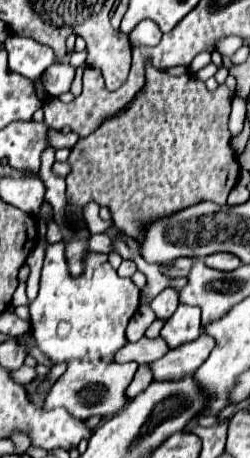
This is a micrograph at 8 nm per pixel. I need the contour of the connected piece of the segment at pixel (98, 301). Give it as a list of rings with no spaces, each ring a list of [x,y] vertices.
[[[42,238],[40,244],[46,248],[46,256],[40,278],[40,292],[36,300],[30,304],[32,336],[36,338],[36,346],[52,364],[66,364],[66,372],[52,384],[42,408],[52,410],[62,406],[74,418],[80,420],[86,420],[90,416],[102,416],[102,418],[112,416],[128,404],[126,388],[130,386],[134,372],[138,368],[136,362],[126,362],[126,364],[114,362],[114,354],[128,344],[126,326],[140,306],[140,290],[132,282],[132,278],[118,276],[118,272],[110,266],[106,254],[88,250],[88,254],[84,256],[84,274],[80,274],[80,278],[72,278],[72,274],[68,274],[68,262],[64,258],[64,242],[48,244],[46,238]]]

